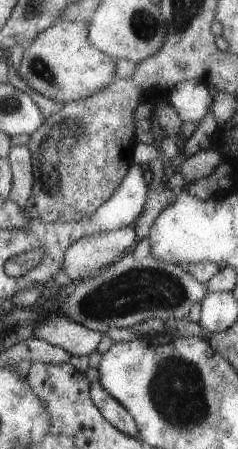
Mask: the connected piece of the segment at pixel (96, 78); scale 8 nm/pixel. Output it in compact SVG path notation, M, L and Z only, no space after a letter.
M57 20L51 27L44 29L26 47L18 67L18 76L42 96L60 102L74 102L104 90L116 79L114 72L117 60L88 43L88 27L84 21Z

